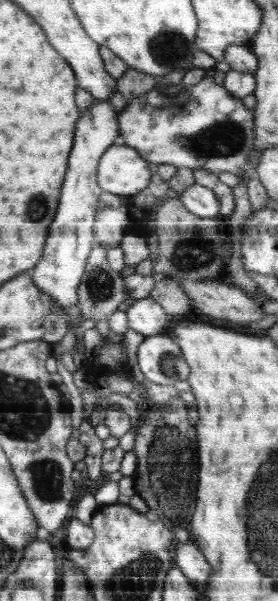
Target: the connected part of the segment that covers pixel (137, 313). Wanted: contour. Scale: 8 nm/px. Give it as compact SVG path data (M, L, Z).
M151 297L134 300L124 312L127 314L128 327L145 337L161 333L170 320L162 305Z

